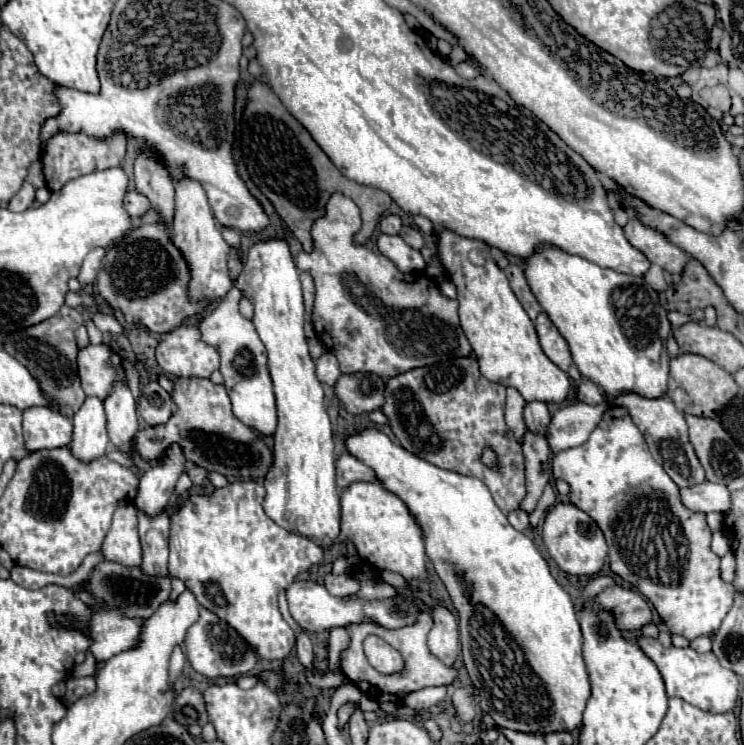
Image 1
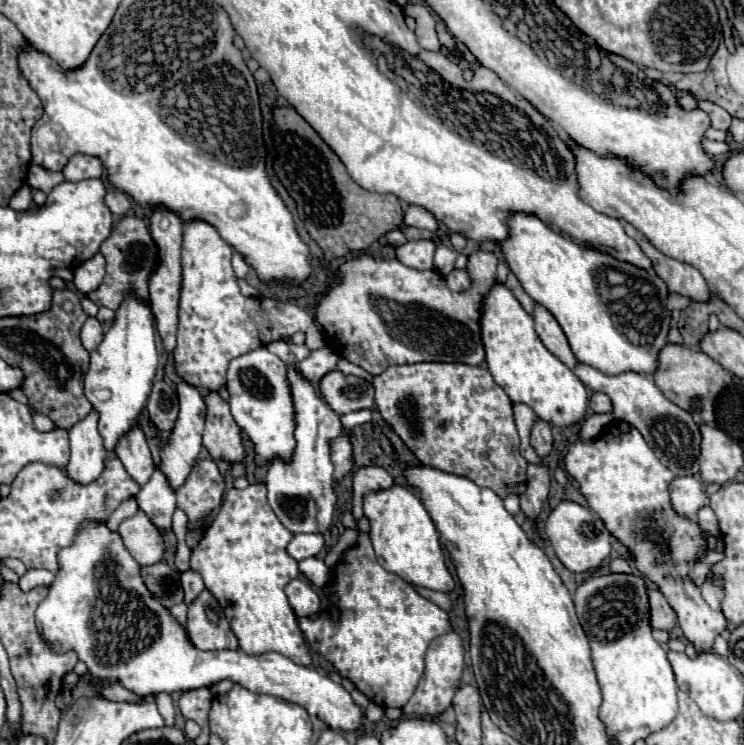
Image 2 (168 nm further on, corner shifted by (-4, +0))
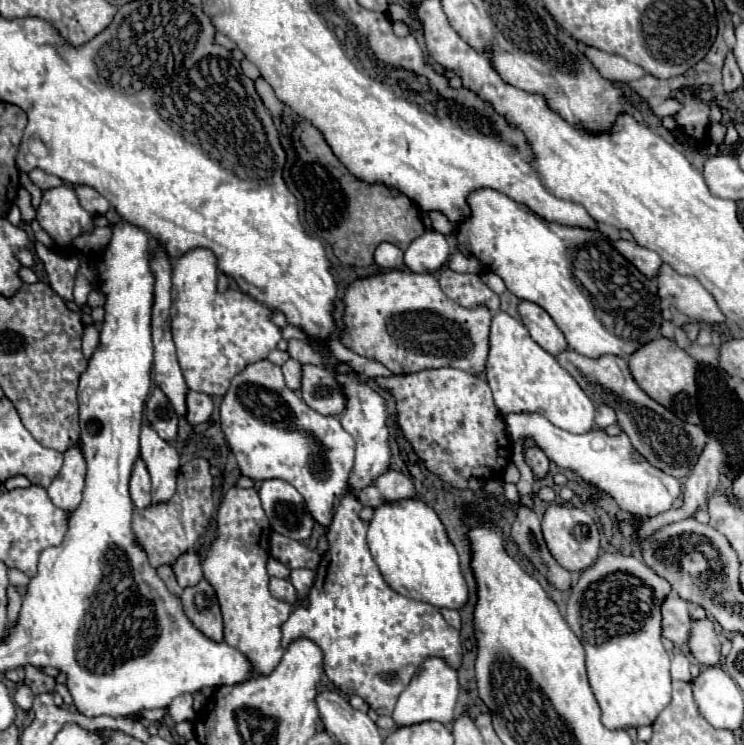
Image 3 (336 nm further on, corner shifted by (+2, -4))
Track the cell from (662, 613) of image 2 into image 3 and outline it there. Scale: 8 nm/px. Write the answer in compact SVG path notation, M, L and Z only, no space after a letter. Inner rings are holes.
M670 593L662 605L662 617L664 617L664 637L670 639L676 647L686 645L694 623L690 603L682 601L676 593Z

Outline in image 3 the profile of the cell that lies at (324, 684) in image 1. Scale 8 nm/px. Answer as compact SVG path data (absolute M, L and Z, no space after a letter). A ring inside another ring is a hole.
M232 487L218 507L216 523L218 535L204 559L204 577L216 589L224 617L224 641L250 661L254 675L270 675L284 655L284 649L280 647L280 623L288 619L294 605L274 599L268 591L268 525L258 491Z

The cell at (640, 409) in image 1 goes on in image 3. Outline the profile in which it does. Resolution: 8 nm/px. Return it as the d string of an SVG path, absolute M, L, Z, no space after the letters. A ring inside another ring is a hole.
M566 349L556 355L556 361L576 379L576 383L584 389L584 393L596 403L596 405L608 405L618 415L618 425L624 429L624 433L630 437L632 445L638 453L642 453L654 467L660 467L664 473L684 479L690 469L694 467L696 459L700 457L708 435L702 427L690 425L686 421L680 421L674 413L658 405L654 399L650 399L632 379L628 371L628 361L618 355L602 355L596 359L584 357L576 353L574 349Z

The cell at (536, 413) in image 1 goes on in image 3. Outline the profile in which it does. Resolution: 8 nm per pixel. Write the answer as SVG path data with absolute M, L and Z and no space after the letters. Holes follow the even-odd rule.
M536 445L528 447L526 453L524 453L524 457L526 457L526 463L530 465L530 469L532 469L532 473L534 473L536 479L544 479L544 477L548 475L548 471L550 471L550 461L548 461L548 457L544 455L544 451L540 451Z

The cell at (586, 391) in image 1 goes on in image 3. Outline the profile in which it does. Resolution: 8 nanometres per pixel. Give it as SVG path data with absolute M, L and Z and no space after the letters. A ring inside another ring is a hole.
M600 405L600 407L596 409L596 425L598 425L600 429L606 429L606 427L612 425L612 423L616 423L616 413L614 413L614 409L608 407L608 405Z

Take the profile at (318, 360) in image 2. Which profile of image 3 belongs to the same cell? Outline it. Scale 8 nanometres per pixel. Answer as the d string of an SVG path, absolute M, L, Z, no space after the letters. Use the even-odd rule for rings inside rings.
M288 359L280 369L282 369L282 373L284 373L284 381L286 381L286 387L288 389L292 389L292 391L296 391L296 389L300 389L300 363L298 361L294 361L294 359Z

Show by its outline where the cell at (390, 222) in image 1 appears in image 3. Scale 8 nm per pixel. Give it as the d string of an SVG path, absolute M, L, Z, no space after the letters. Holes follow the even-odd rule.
M382 243L376 249L376 263L386 271L388 269L404 269L404 253L390 243Z

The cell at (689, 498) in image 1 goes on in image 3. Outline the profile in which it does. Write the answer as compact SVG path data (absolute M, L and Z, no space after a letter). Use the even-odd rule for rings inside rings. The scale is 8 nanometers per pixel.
M508 413L504 415L506 433L512 443L520 439L532 439L550 461L554 461L562 469L574 471L586 483L596 485L604 493L608 493L620 509L640 515L654 517L672 507L672 501L680 495L680 481L672 475L650 465L630 443L630 439L622 433L618 437L610 437L604 429L594 429L584 435L568 433L556 425L552 425L546 417L538 413Z

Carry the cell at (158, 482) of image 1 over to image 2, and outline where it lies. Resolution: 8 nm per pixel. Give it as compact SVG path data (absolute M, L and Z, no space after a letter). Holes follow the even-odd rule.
M182 381L182 383L176 385L176 393L178 393L178 399L180 399L180 413L178 413L176 425L174 425L166 445L160 449L160 463L158 463L158 469L162 471L162 475L166 477L166 481L170 483L170 487L174 491L184 485L184 481L190 475L190 471L196 463L196 457L202 449L202 429L204 429L204 415L206 415L202 395L196 387Z

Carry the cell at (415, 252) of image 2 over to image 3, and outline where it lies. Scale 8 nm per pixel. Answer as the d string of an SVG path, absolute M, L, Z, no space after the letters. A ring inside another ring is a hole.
M428 229L424 235L414 239L404 253L404 263L414 273L436 273L448 263L450 245L446 235L436 229Z

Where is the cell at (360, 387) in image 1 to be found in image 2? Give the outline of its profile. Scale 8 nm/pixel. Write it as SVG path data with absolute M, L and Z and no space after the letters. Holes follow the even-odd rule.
M332 371L322 379L320 393L338 415L374 407L374 385L362 377Z

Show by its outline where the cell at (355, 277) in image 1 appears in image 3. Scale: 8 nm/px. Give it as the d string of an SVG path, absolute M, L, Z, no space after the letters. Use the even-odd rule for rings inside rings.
M396 269L388 273L378 273L366 279L358 279L346 291L346 333L342 343L362 357L384 363L392 373L416 373L424 369L454 367L478 375L484 371L488 357L488 335L490 335L490 311L486 307L466 309L452 299L448 299L438 281L432 275L420 275L410 269Z

